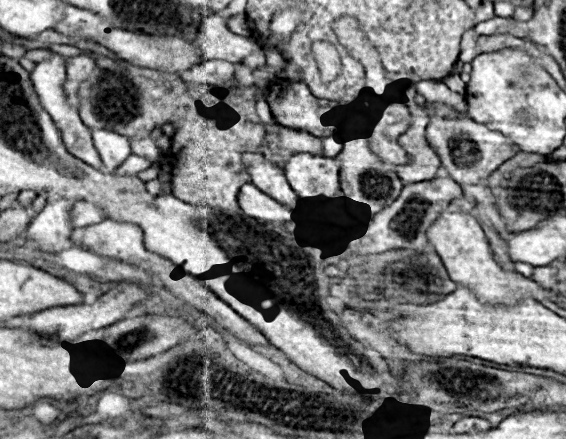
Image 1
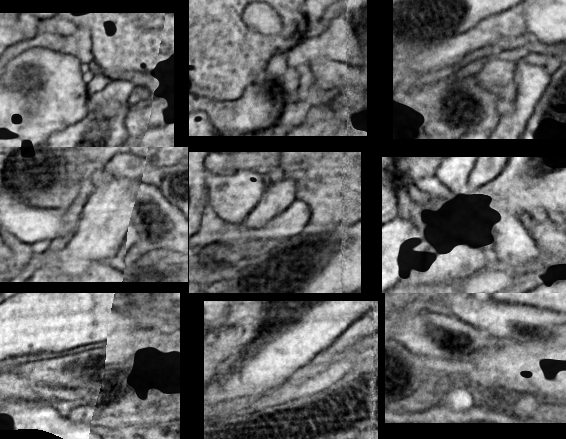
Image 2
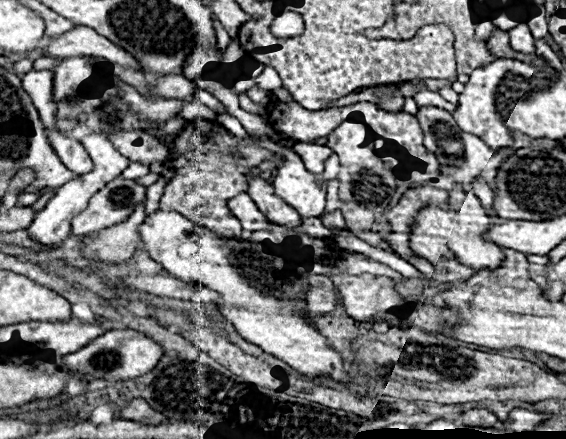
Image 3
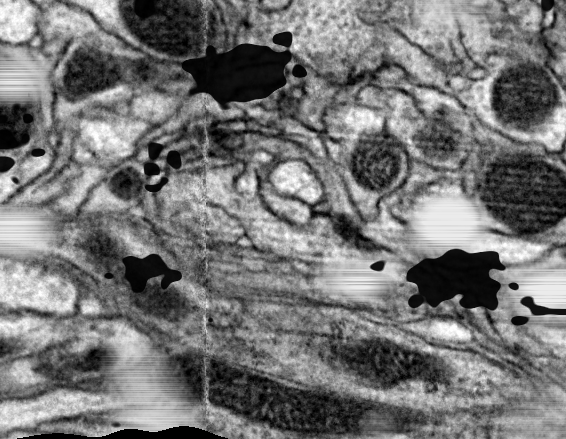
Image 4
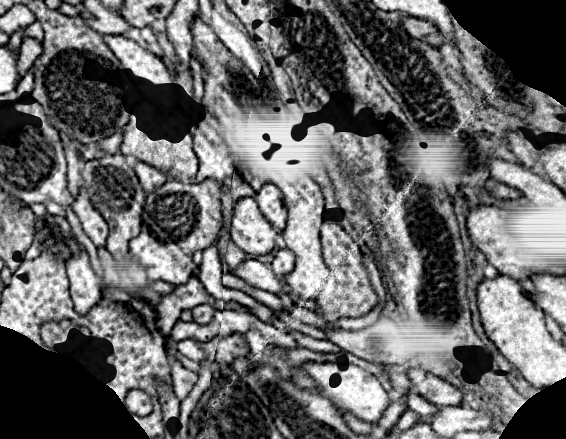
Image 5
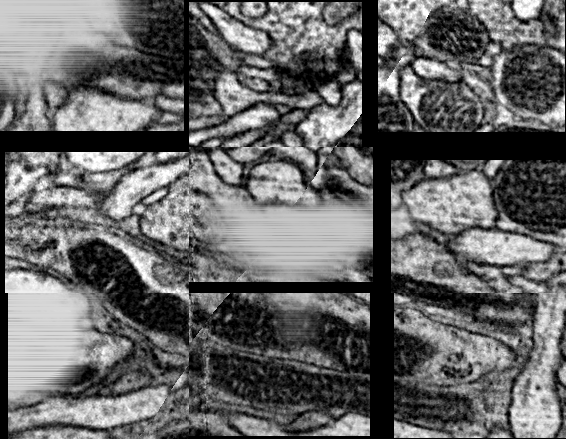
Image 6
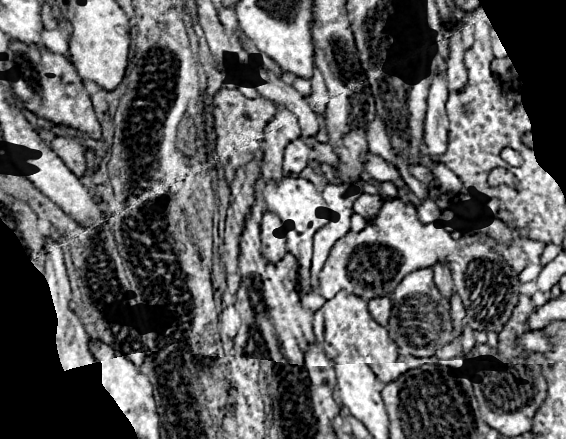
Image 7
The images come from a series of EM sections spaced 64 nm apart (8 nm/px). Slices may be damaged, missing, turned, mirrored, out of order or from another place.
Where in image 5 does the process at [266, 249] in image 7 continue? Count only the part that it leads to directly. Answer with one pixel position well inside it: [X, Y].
[270, 198]

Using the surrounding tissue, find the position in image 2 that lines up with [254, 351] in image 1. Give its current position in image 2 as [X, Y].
[324, 371]

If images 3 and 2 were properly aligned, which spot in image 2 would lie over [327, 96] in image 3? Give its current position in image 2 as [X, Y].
[219, 86]

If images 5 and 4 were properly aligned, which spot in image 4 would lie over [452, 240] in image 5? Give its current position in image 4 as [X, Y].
[136, 307]

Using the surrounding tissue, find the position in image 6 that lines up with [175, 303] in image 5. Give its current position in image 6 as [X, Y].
[291, 109]

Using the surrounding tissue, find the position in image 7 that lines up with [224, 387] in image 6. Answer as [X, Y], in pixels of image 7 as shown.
[79, 255]

